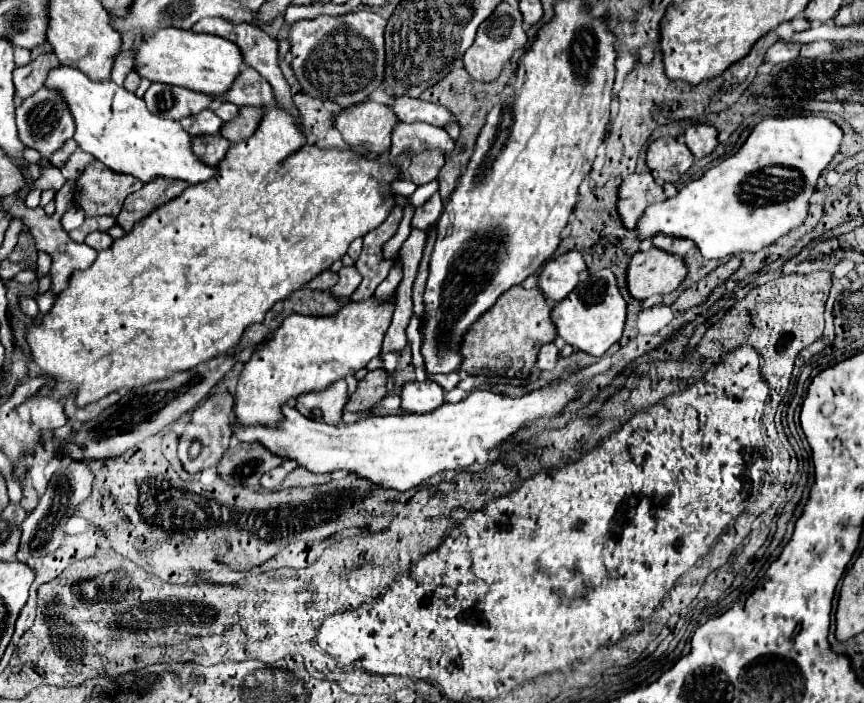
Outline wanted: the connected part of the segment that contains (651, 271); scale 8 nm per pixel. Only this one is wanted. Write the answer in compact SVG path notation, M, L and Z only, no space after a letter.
M656 247L638 251L626 269L626 285L634 299L646 299L656 293L672 293L684 277L684 261Z

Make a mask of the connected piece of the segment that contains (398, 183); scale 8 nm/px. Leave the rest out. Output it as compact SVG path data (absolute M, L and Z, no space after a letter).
M397 179L391 185L395 194L409 197L417 189L417 186L410 179Z

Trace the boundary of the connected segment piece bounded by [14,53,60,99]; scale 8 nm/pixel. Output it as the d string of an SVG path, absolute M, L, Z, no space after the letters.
M42 53L34 61L30 61L28 65L16 67L14 69L16 95L20 99L30 97L34 91L38 91L40 87L44 87L50 69L56 69L56 67L60 67L60 61L56 59L54 53Z

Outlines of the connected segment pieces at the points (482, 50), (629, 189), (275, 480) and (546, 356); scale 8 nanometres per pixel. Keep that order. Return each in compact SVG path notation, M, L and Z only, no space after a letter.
M500 3L494 9L494 13L484 23L480 23L472 47L462 57L464 69L476 81L494 81L500 75L504 63L514 55L514 51L522 49L526 45L526 41L528 41L528 37L526 37L526 31L522 29L520 11L516 7L510 7L508 3Z
M650 173L626 175L618 187L618 201L616 201L622 225L626 229L632 229L636 225L636 219L640 219L640 215L644 213L644 207L648 207L650 203L660 203L664 199L666 195L662 187L656 185Z
M276 467L276 469L268 471L268 473L264 473L262 479L260 479L260 483L262 483L264 489L272 491L272 489L278 489L278 487L280 487L280 483L284 481L286 475L288 475L288 473L286 473L282 467Z
M546 343L540 347L540 353L538 353L538 361L536 365L544 371L544 369L554 369L556 367L556 361L558 361L558 349L554 347L554 343Z

